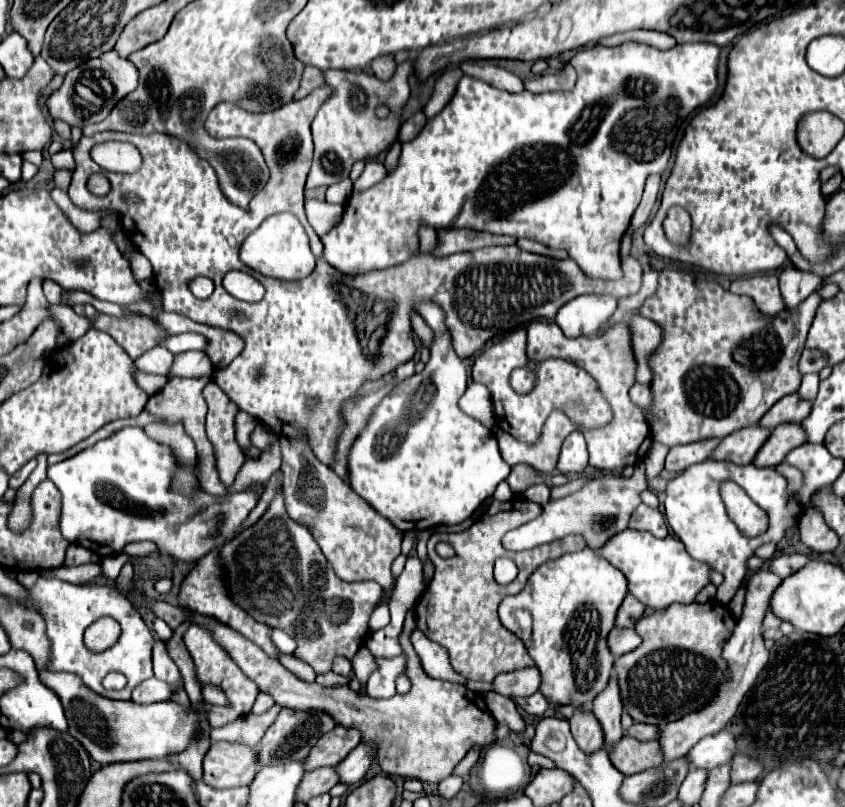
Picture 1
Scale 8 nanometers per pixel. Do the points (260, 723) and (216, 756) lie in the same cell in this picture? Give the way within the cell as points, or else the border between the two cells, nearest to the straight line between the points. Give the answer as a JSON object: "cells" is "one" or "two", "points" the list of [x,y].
{"cells":"two","points":[[212,740],[216,742],[224,741],[229,743],[243,744],[243,747],[255,747]]}

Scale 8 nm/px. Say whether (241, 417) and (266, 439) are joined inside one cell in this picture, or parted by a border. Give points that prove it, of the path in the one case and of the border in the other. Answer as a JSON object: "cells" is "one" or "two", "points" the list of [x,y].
{"cells":"two","points":[[251,446],[251,440],[249,439],[249,437],[250,434],[255,430],[255,427],[257,426],[258,422]]}

